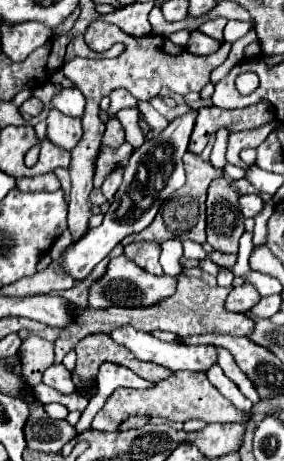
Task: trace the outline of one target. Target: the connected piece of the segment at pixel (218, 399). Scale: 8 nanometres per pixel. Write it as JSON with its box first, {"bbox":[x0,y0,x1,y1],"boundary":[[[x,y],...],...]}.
{"bbox":[91,371,253,431],"boundary":[[[177,371],[175,375],[167,377],[165,381],[157,383],[153,389],[125,389],[119,387],[103,405],[103,409],[93,417],[91,429],[95,431],[117,431],[119,421],[129,417],[131,413],[143,413],[149,417],[161,417],[169,421],[189,421],[201,419],[205,423],[247,423],[253,415],[251,411],[245,413],[237,409],[229,399],[225,399],[205,377],[205,373],[191,373],[191,371]]]}

